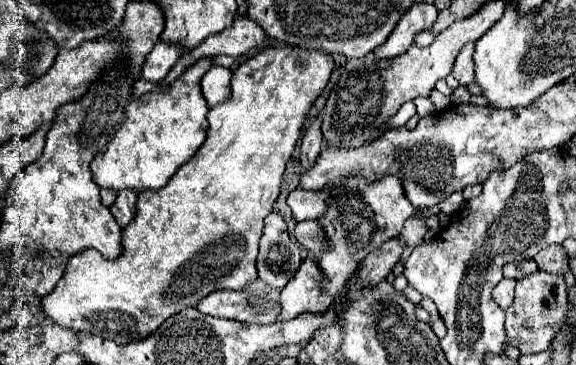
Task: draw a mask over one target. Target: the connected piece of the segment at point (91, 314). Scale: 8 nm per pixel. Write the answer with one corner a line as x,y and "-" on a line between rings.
281,45
265,47
265,49
261,49
261,53
255,53
245,63
241,63
237,69
233,69
231,97
225,103
219,103
217,107
209,109
209,113
207,113
207,121
209,121
207,139
199,147
195,157
191,161
187,161
183,167
179,167
179,171
169,179
169,183
161,191
141,191
139,193
137,215
123,229
123,253
117,259
109,261
95,249
85,249
85,251
81,251
81,253
77,253
77,255
73,255
69,259
65,275
55,285
55,289
43,299
43,307
45,307
47,317
53,319
53,323
57,323
59,327
69,327
69,329
75,329
75,331
91,331
91,333
101,335
105,339
113,339
119,345
127,345
131,341
139,341
139,339
149,337
165,319
179,313
181,309
195,307
209,293
213,293
217,289
235,289
237,291
247,281
255,281
257,279
257,267
255,267
257,243
259,243
259,237
261,237
261,231
263,231
263,219
269,215
269,211
273,209
275,199
279,197
281,177
283,177
283,171
285,171
285,165
287,165
289,157
295,151
299,131
301,131
301,127
303,127
303,123
307,119
307,113
313,107
315,99
325,89
333,69
335,69
335,61
333,61
333,57
329,53
325,53
321,49
305,49
305,47
289,47
289,45
285,45
285,47
281,47

